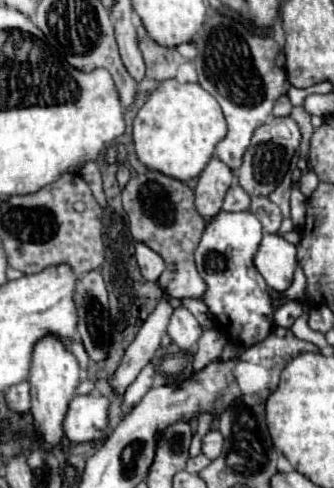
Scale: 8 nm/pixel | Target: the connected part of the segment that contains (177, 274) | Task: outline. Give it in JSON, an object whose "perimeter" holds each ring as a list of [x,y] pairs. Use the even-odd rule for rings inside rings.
{"perimeter":[[[147,170],[145,174],[133,176],[123,188],[123,208],[129,216],[129,230],[133,238],[147,244],[165,260],[165,270],[157,280],[161,290],[179,300],[201,298],[205,286],[195,270],[193,250],[199,244],[205,218],[193,206],[193,190],[181,180]]]}

